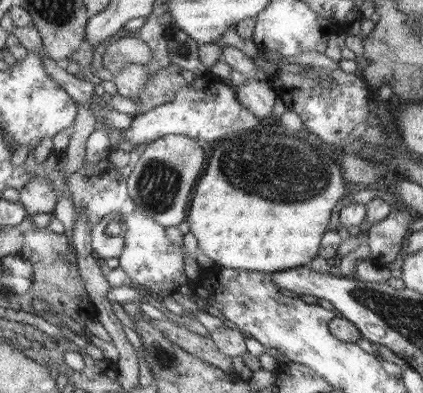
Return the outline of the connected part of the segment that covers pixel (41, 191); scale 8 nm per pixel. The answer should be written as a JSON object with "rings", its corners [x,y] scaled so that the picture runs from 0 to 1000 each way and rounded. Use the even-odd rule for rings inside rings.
{"rings":[[[87,450],[69,461],[54,481],[47,483],[50,517],[64,534],[66,545],[116,545],[132,527],[135,494],[123,468],[102,450]]]}

